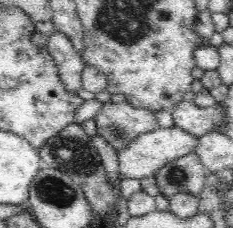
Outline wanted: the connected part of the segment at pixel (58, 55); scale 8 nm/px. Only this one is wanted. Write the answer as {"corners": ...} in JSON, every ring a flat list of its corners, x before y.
{"corners":[[55,29,48,37,47,48,56,66,58,66,59,80,70,93,78,93,83,88,82,76,86,69,84,60,72,42]]}

